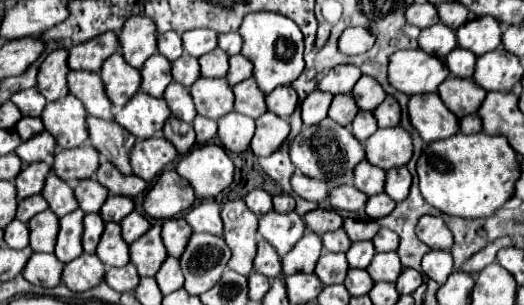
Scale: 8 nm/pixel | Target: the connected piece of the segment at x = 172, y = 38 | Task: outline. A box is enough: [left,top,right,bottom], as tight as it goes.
[158,32,184,62]

